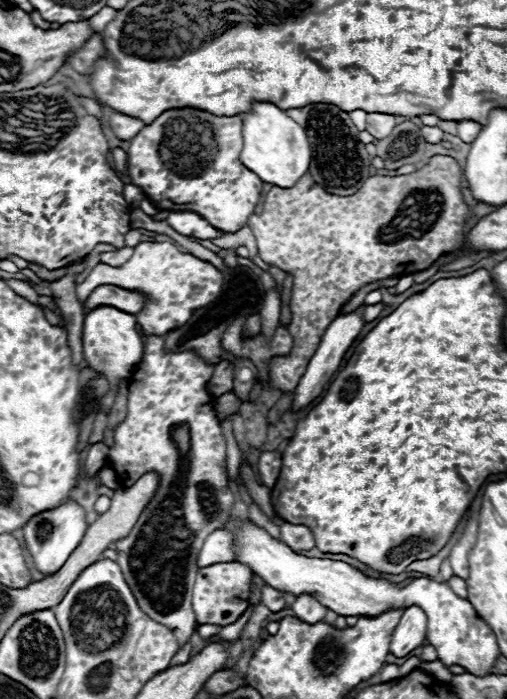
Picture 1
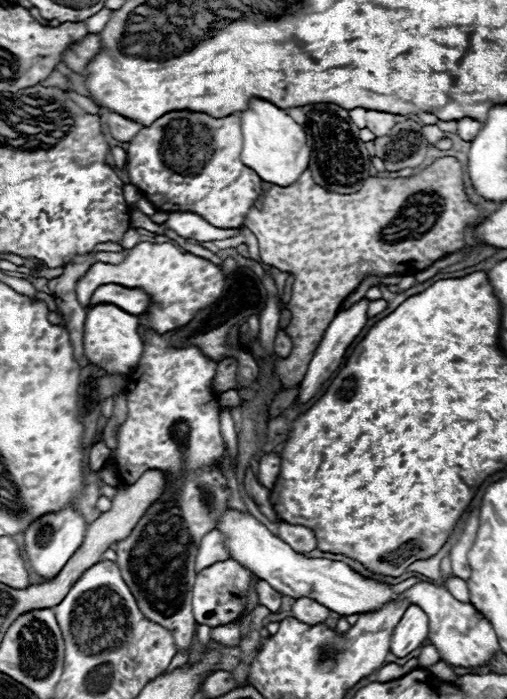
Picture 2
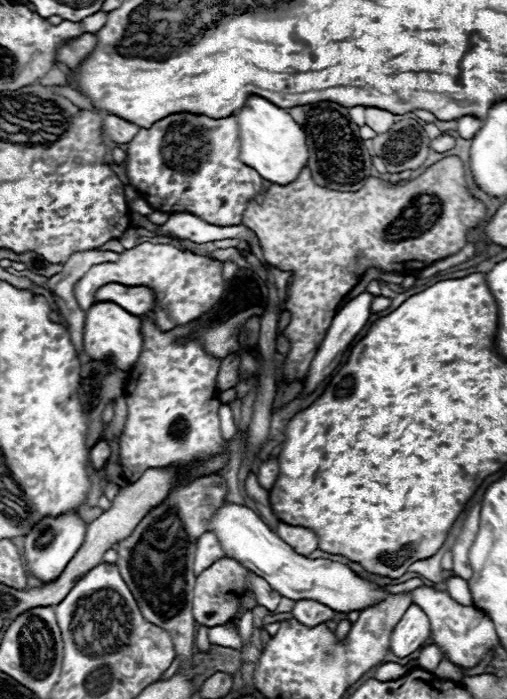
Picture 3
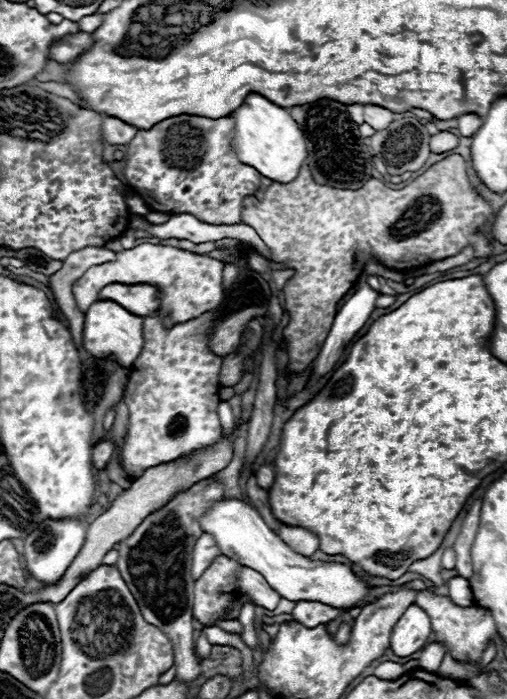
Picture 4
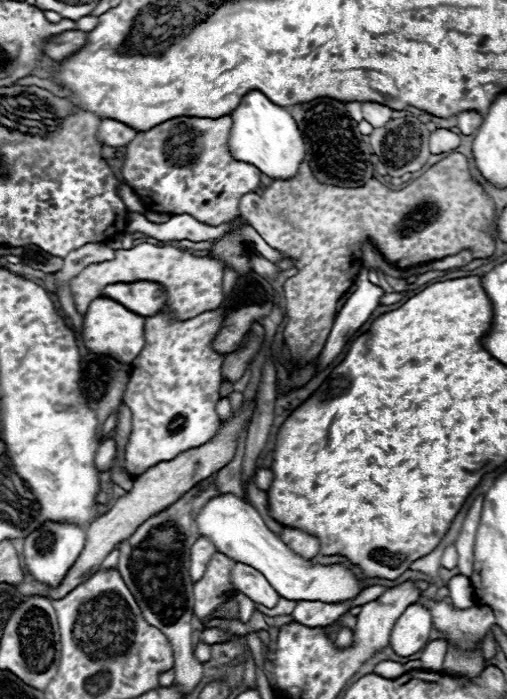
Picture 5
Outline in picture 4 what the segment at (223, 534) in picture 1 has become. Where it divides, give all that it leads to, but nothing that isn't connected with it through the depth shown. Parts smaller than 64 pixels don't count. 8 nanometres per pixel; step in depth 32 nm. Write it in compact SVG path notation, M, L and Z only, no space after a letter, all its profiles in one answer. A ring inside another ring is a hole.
M202 534L194 546L194 562L192 562L192 576L198 578L212 562L216 556L220 556L220 548L214 542L210 534Z

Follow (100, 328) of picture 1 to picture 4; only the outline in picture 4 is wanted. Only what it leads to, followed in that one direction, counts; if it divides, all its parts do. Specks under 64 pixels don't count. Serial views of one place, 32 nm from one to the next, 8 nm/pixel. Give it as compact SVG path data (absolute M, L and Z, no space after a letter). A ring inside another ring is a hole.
M96 300L84 318L84 350L94 358L112 358L118 366L130 368L144 346L142 336L142 316L124 310L112 300Z

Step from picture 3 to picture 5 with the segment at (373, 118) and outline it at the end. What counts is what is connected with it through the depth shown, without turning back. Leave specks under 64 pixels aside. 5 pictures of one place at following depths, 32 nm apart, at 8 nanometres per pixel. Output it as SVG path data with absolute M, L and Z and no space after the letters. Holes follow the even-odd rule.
M364 102L362 112L364 112L364 120L370 122L374 128L386 126L392 120L392 110L388 106L380 106L376 102Z

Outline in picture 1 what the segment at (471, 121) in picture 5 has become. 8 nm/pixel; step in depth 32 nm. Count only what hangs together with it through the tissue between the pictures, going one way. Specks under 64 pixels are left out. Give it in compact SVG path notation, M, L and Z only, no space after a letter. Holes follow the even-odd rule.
M462 120L460 124L458 124L458 138L462 140L462 142L466 142L466 144L470 144L476 136L478 136L478 132L482 130L482 126L478 124L478 122L472 122L472 120Z

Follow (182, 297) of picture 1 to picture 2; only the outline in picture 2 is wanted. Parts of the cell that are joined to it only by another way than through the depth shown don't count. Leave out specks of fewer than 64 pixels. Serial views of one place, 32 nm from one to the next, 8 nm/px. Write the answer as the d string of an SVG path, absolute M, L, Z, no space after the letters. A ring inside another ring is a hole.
M142 242L132 248L130 256L122 264L94 264L88 274L76 284L76 298L86 308L92 292L102 284L118 284L124 288L142 288L150 296L150 306L144 314L138 316L144 328L152 328L158 334L176 330L192 320L192 316L216 302L222 294L222 270L216 268L210 260L198 258L194 254L180 252L174 244L152 244Z

